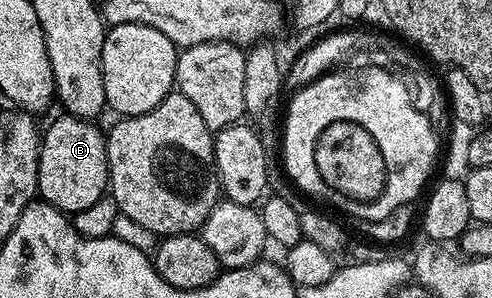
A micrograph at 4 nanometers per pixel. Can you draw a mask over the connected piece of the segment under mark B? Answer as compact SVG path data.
M61 115L42 133L38 156L37 196L64 214L73 215L107 196L110 183L106 133L85 117Z

